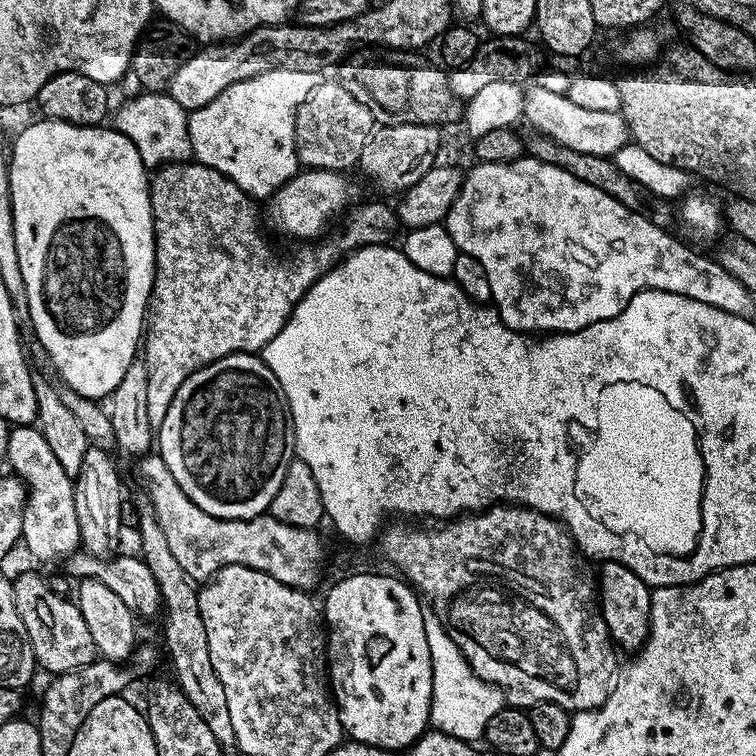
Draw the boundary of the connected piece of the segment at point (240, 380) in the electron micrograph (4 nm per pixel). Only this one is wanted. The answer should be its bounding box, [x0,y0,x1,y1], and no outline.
[158,352,294,520]

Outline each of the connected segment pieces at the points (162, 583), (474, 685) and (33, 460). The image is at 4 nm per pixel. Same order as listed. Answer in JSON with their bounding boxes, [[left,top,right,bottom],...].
[[140,515,236,745],[426,614,506,742],[6,426,82,560]]

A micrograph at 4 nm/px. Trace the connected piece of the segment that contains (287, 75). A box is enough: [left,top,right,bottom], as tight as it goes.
[188,68,321,197]

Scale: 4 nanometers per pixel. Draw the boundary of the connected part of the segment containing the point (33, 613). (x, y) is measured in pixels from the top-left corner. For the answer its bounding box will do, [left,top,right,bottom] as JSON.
[12,572,97,674]

